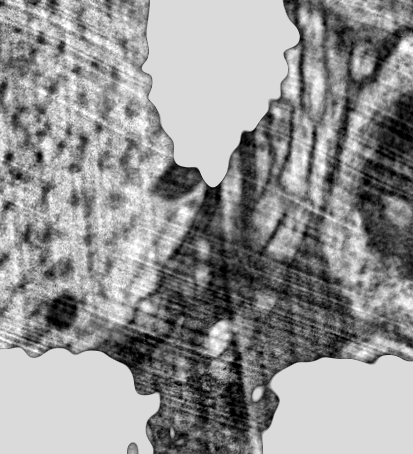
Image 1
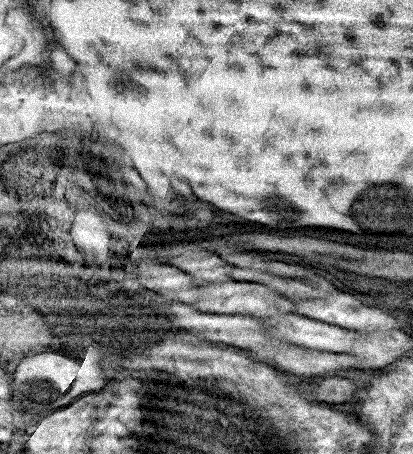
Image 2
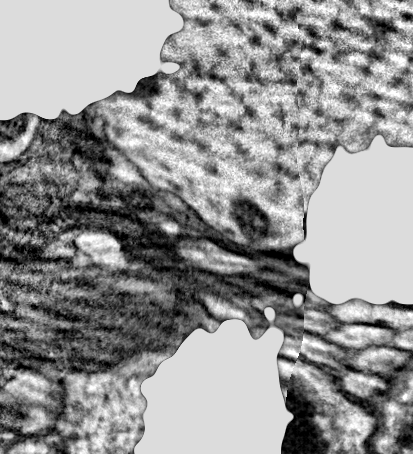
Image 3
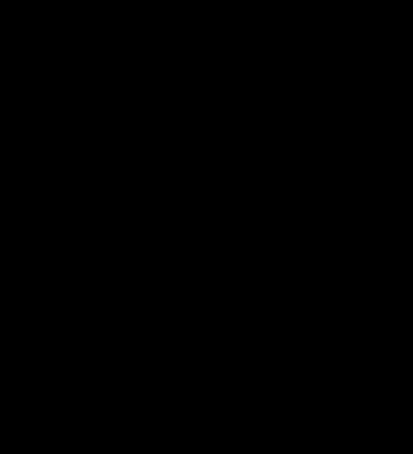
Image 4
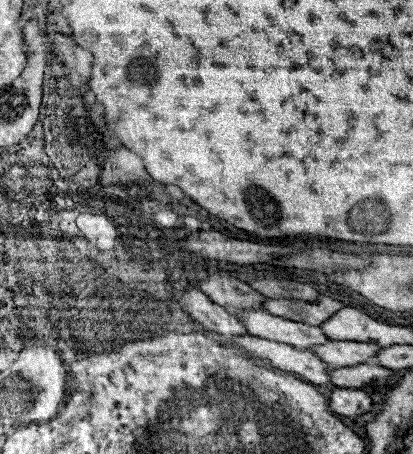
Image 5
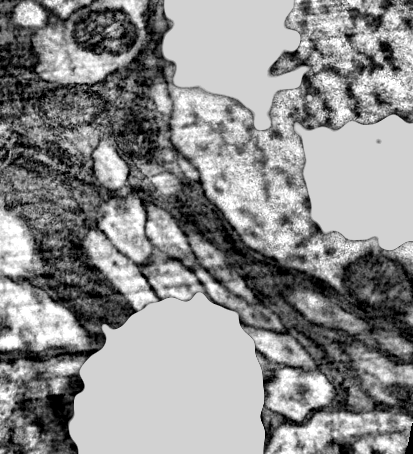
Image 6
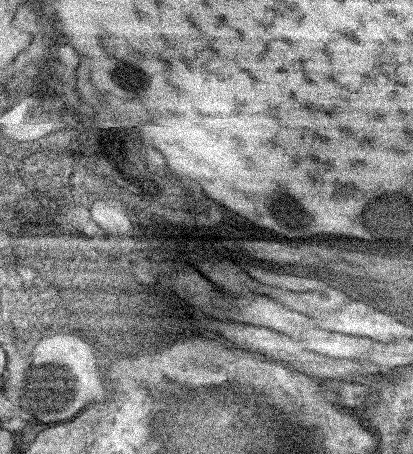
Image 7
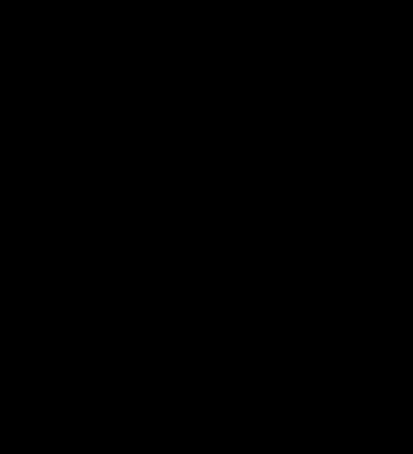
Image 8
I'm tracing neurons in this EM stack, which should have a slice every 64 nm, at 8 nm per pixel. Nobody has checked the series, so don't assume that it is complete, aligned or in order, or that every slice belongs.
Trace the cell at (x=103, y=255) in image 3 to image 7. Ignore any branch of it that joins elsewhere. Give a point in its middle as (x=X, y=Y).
(x=110, y=213)

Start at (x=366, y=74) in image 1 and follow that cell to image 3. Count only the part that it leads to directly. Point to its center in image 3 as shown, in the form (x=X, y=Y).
(x=363, y=385)

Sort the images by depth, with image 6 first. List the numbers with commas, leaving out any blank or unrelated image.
6, 2, 7, 1, 5, 3

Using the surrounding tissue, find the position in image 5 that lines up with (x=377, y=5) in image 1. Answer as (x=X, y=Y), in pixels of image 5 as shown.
(x=392, y=420)

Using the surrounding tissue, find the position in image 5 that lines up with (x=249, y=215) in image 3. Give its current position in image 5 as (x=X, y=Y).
(x=257, y=199)

